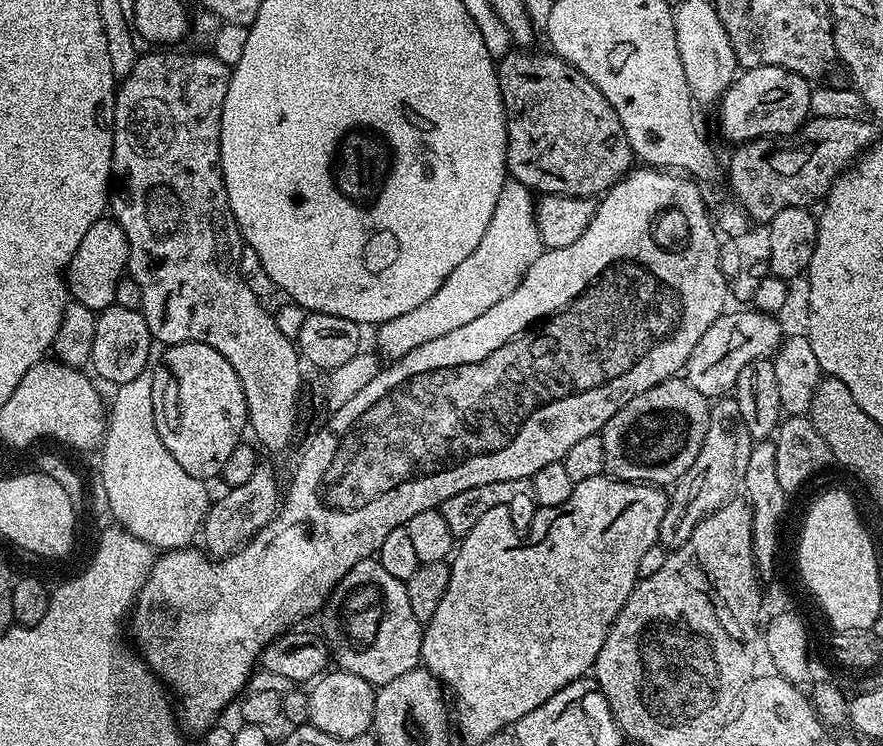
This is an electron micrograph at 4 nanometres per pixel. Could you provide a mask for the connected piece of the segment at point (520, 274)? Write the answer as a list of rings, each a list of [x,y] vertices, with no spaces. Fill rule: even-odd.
[[[505,179],[502,194],[498,194],[498,206],[494,206],[494,215],[490,217],[490,226],[486,226],[486,234],[482,234],[482,242],[478,242],[478,247],[460,265],[450,270],[446,282],[442,282],[442,286],[438,286],[438,290],[434,290],[434,294],[430,294],[426,302],[414,306],[414,310],[409,310],[406,314],[398,314],[398,318],[390,318],[378,325],[375,329],[375,351],[385,361],[400,360],[410,354],[410,350],[418,350],[418,346],[423,346],[425,342],[434,342],[434,338],[442,338],[442,334],[450,334],[450,330],[458,330],[458,326],[467,326],[468,323],[474,322],[474,318],[486,314],[490,306],[502,304],[514,294],[514,290],[520,288],[520,283],[527,277],[530,266],[536,264],[536,259],[544,251],[545,246],[536,225],[536,200],[532,189],[517,180]]]

